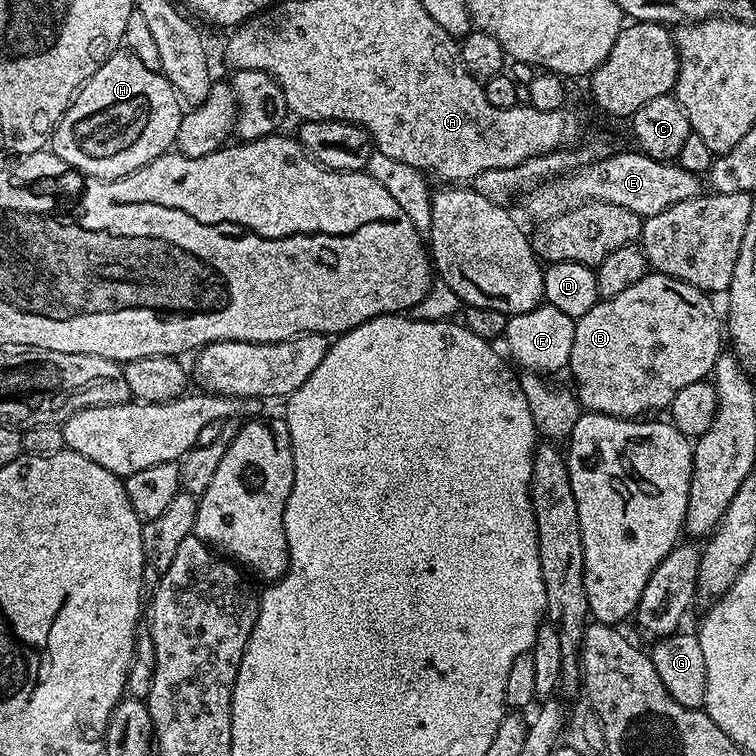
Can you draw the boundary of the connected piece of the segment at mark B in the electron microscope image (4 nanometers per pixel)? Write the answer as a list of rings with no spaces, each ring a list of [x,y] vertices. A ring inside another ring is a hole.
[[[649,271],[638,282],[626,286],[626,290],[622,290],[622,294],[601,299],[600,303],[594,306],[594,310],[590,310],[590,314],[582,314],[582,318],[576,321],[576,329],[574,330],[574,350],[570,350],[570,362],[567,371],[572,372],[572,380],[576,383],[574,395],[579,403],[590,412],[601,412],[607,416],[622,416],[625,418],[644,418],[649,414],[659,413],[656,412],[659,408],[667,409],[671,406],[678,390],[683,390],[685,386],[690,386],[694,382],[705,379],[716,367],[716,360],[722,354],[722,348],[720,348],[722,316],[719,311],[716,313],[712,300],[713,297],[709,293],[698,290],[673,276],[663,276],[661,272],[654,271]]]

